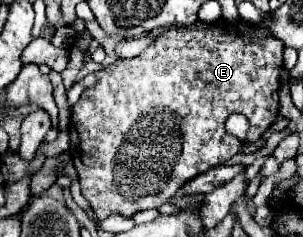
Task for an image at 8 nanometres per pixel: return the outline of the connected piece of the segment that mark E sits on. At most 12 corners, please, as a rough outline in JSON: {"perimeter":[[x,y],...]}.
{"perimeter":[[172,27],[98,71],[70,155],[104,221],[278,117],[284,43]]}

